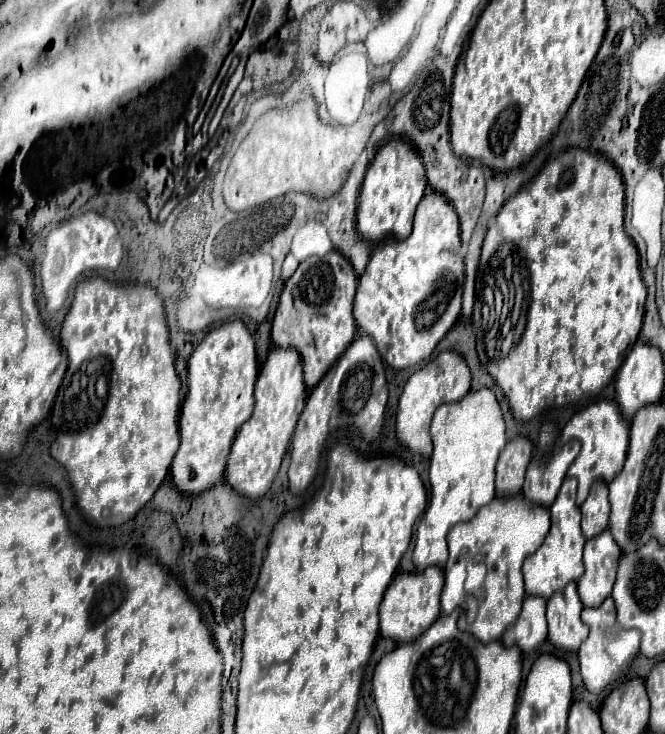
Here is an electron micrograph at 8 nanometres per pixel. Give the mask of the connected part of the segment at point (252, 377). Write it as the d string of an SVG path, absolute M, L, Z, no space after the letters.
M240 319L228 321L216 329L212 329L202 343L194 349L190 361L188 361L188 391L184 395L182 411L180 411L180 449L172 461L172 483L180 493L186 493L190 497L212 489L216 483L224 477L226 459L232 447L232 441L240 429L240 425L252 415L254 409L254 383L258 377L258 361L256 361L256 349L254 339L244 327Z

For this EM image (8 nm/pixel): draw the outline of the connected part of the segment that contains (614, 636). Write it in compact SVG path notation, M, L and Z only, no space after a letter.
M608 597L600 607L584 609L582 621L590 627L588 639L582 643L578 657L580 657L580 673L584 679L584 685L590 693L602 693L608 685L618 681L632 665L634 657L640 651L640 631L638 629L626 629L624 633L616 627L616 605L614 599Z

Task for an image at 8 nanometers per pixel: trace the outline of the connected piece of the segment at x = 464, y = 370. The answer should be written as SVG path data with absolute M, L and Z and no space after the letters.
M454 351L440 353L434 361L426 363L422 369L418 369L406 383L400 403L398 403L398 415L396 415L396 435L398 441L408 447L412 453L420 453L424 457L432 455L432 439L430 439L430 423L434 411L442 403L456 403L470 391L470 369L462 355Z

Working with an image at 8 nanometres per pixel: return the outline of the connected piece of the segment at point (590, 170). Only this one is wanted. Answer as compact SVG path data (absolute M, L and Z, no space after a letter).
M568 149L560 153L556 159L552 159L550 163L546 163L546 167L530 183L526 183L518 195L506 201L506 205L502 207L502 211L498 213L498 217L494 219L494 223L486 233L482 245L482 257L478 265L476 303L472 313L472 327L478 341L480 361L506 393L512 415L516 419L530 421L542 411L546 411L548 407L562 407L572 401L596 395L608 385L608 381L616 375L616 371L624 363L624 357L630 353L632 345L638 339L642 317L644 317L644 301L646 301L646 287L638 265L638 249L624 233L624 183L620 175L602 157L592 157L582 151L576 151L574 157L574 149Z

